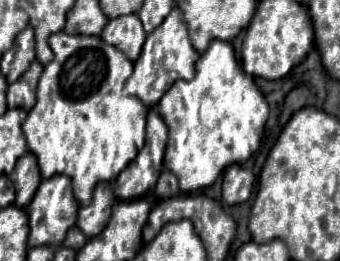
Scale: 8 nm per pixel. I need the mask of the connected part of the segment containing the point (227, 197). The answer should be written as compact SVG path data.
M238 164L228 166L222 180L222 198L226 204L240 204L246 202L252 194L254 174L250 170L240 168Z

